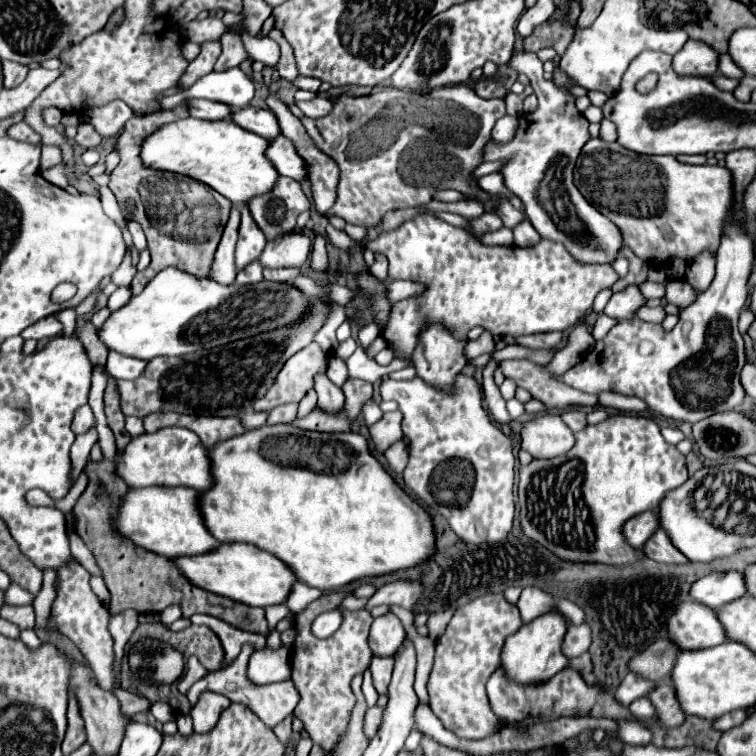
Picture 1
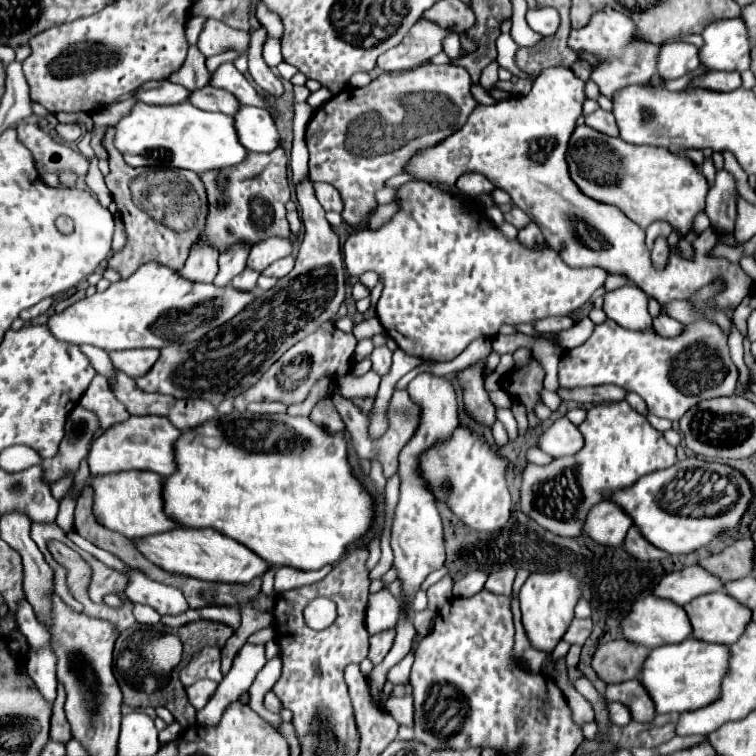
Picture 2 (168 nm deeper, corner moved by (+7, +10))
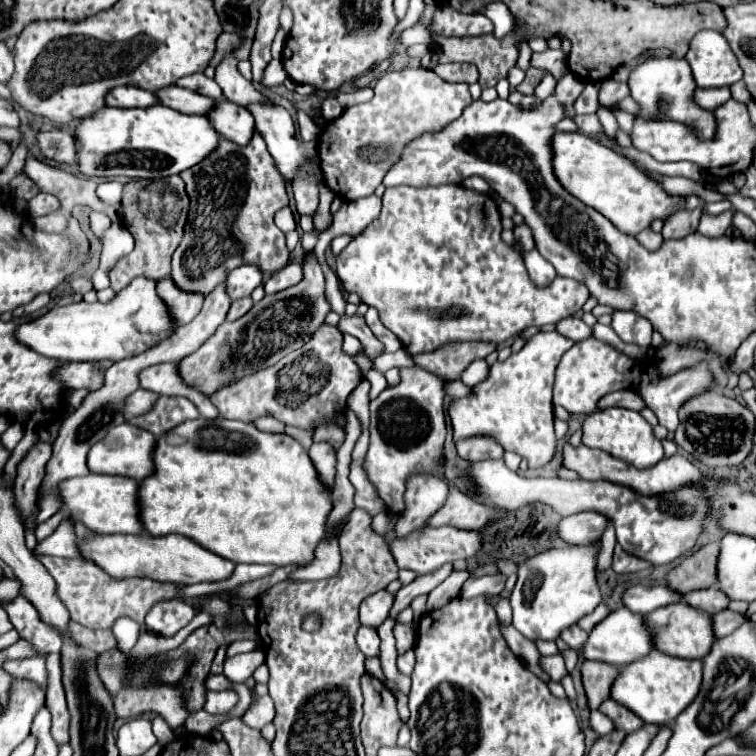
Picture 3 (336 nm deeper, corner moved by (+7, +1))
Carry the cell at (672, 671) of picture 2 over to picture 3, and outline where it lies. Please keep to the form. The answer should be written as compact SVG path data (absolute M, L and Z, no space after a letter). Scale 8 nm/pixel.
M653 649L653 655L647 655L637 663L629 663L629 667L621 667L619 679L615 679L613 683L611 699L629 707L645 723L671 725L677 719L677 715L695 701L701 689L701 681L703 681L703 661L679 659Z

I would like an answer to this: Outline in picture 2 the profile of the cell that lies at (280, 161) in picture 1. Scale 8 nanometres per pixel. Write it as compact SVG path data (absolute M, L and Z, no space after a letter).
M241 106L233 116L239 142L251 152L271 152L279 144L279 132L273 118L255 106Z

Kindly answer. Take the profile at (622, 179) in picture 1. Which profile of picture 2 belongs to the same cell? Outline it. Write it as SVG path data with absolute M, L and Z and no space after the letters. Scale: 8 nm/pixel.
M583 124L575 126L571 134L567 164L573 182L583 194L597 202L617 206L643 230L655 220L665 220L685 236L691 232L695 214L705 208L707 180L689 158L675 156L665 148L627 144L621 138L605 136Z

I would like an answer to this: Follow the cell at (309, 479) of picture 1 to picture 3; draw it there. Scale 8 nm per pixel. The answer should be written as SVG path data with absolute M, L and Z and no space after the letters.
M195 419L189 423L181 423L169 435L163 435L157 441L155 449L155 473L147 477L141 483L141 521L145 523L145 529L151 535L169 535L169 533L181 533L185 537L195 539L199 545L205 549L223 555L225 559L233 563L261 563L261 565L275 565L275 567L285 567L285 565L295 565L295 567L307 567L315 559L315 547L321 541L333 539L333 531L329 531L327 521L329 513L333 509L333 499L329 487L319 479L319 473L309 459L307 449L293 439L287 433L263 433L259 431L253 423L243 423L243 421L229 421L229 419Z

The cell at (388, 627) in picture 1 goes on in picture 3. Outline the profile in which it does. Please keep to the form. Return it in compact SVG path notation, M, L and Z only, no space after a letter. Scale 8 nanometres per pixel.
M385 589L377 591L371 597L367 597L361 603L361 609L359 609L361 625L365 625L365 627L379 627L389 617L391 605L393 605L393 595L389 591L385 591Z

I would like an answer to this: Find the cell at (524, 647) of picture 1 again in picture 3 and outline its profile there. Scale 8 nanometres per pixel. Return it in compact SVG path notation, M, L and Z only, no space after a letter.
M563 547L549 549L543 555L535 555L519 567L517 585L511 593L513 627L531 641L555 641L565 627L577 623L585 613L593 611L601 603L597 585L597 547Z

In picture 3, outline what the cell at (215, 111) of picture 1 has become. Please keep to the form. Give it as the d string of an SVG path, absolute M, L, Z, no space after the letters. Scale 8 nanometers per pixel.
M119 87L117 91L109 93L107 99L109 107L121 107L121 109L133 109L133 107L153 107L159 103L157 95L151 91L137 91L137 87Z

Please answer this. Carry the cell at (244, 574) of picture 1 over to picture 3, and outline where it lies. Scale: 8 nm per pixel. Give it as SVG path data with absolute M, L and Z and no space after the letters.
M95 535L91 539L81 541L81 553L85 559L91 559L97 567L107 571L117 579L127 577L149 577L161 583L179 583L179 585L193 585L193 583L213 583L225 581L233 575L235 565L211 553L209 549L201 547L193 539L185 535L165 535L165 537L151 537L151 535Z

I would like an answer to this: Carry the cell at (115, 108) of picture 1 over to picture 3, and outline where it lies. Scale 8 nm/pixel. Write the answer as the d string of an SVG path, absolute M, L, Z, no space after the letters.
M193 73L193 75L187 75L187 77L181 77L177 81L179 87L185 87L185 89L191 89L195 93L201 93L201 95L207 95L211 99L217 99L221 101L223 95L221 95L221 89L217 87L217 83L209 77L205 77L203 73Z

